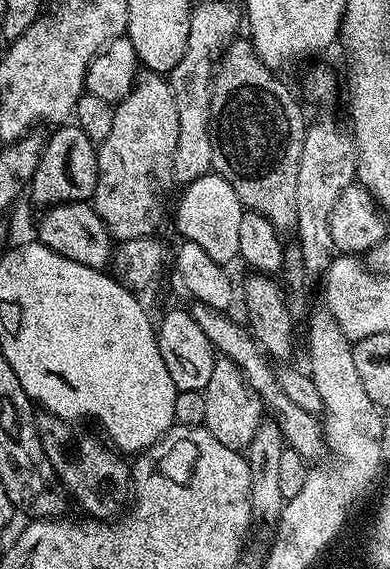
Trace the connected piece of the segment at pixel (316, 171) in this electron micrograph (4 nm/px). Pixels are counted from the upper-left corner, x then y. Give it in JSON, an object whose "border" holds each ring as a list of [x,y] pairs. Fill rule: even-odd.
{"border":[[[323,118],[308,127],[302,144],[301,161],[297,174],[297,220],[295,241],[303,252],[308,277],[330,271],[336,248],[329,231],[329,216],[333,206],[345,188],[355,181],[355,152],[350,135],[341,132],[340,126],[331,118]]]}

